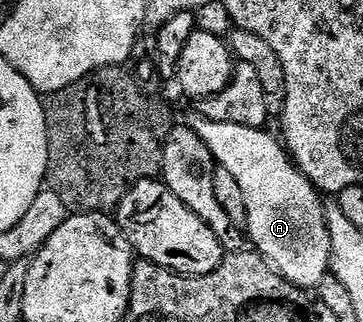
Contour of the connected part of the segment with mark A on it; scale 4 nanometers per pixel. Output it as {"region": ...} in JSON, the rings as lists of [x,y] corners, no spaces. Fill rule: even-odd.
{"region":[[[200,116],[188,119],[187,125],[201,137],[207,148],[211,148],[211,156],[218,166],[227,168],[227,172],[235,176],[243,192],[243,201],[247,203],[247,238],[250,243],[254,242],[252,245],[256,253],[268,260],[270,266],[288,282],[300,286],[302,290],[309,292],[312,286],[313,289],[320,287],[321,281],[331,274],[331,236],[325,219],[326,203],[317,187],[291,161],[289,151],[276,137],[273,139],[265,128],[256,130],[243,124],[219,124]]]}

